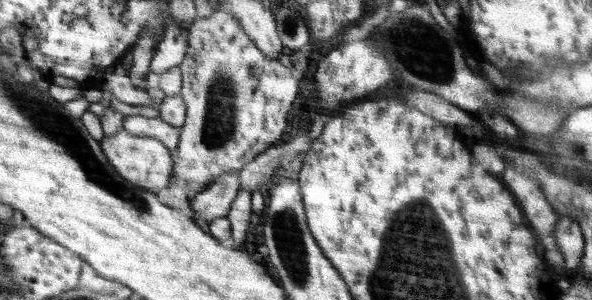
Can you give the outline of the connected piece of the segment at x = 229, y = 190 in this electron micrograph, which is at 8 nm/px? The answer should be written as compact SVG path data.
M238 172L225 174L190 200L191 212L208 224L232 212L232 204L240 191Z

